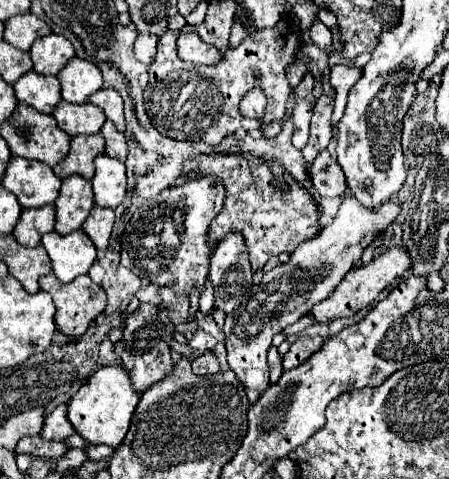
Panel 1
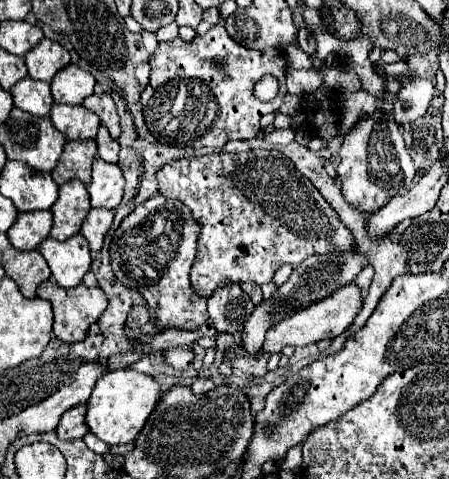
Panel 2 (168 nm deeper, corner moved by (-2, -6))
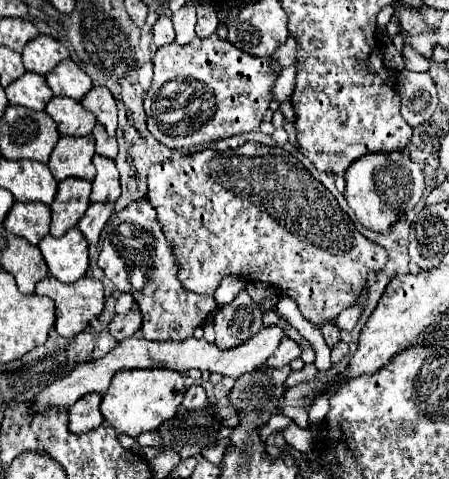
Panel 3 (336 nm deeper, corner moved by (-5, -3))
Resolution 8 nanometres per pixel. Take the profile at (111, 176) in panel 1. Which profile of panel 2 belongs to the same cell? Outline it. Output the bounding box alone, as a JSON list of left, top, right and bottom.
[89,157,125,209]

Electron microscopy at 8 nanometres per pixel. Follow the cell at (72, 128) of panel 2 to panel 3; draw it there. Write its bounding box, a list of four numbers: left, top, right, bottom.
[46,98,96,136]

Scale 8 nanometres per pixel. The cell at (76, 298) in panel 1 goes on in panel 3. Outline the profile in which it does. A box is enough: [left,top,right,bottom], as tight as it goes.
[36,276,104,338]

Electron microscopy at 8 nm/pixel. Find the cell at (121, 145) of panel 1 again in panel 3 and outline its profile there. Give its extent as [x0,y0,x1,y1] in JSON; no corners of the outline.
[92,124,118,158]

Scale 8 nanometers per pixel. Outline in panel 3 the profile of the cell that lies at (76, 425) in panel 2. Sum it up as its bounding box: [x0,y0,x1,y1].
[70,394,102,432]

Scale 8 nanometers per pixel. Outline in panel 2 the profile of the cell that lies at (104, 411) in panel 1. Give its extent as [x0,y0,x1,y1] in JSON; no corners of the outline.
[85,369,161,445]

